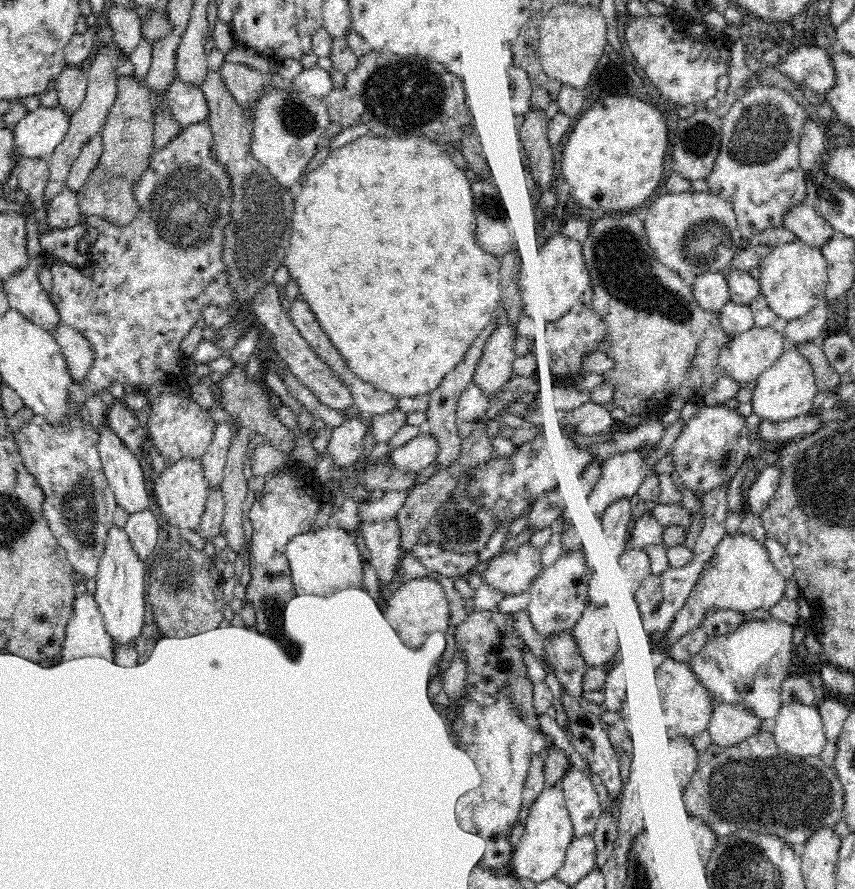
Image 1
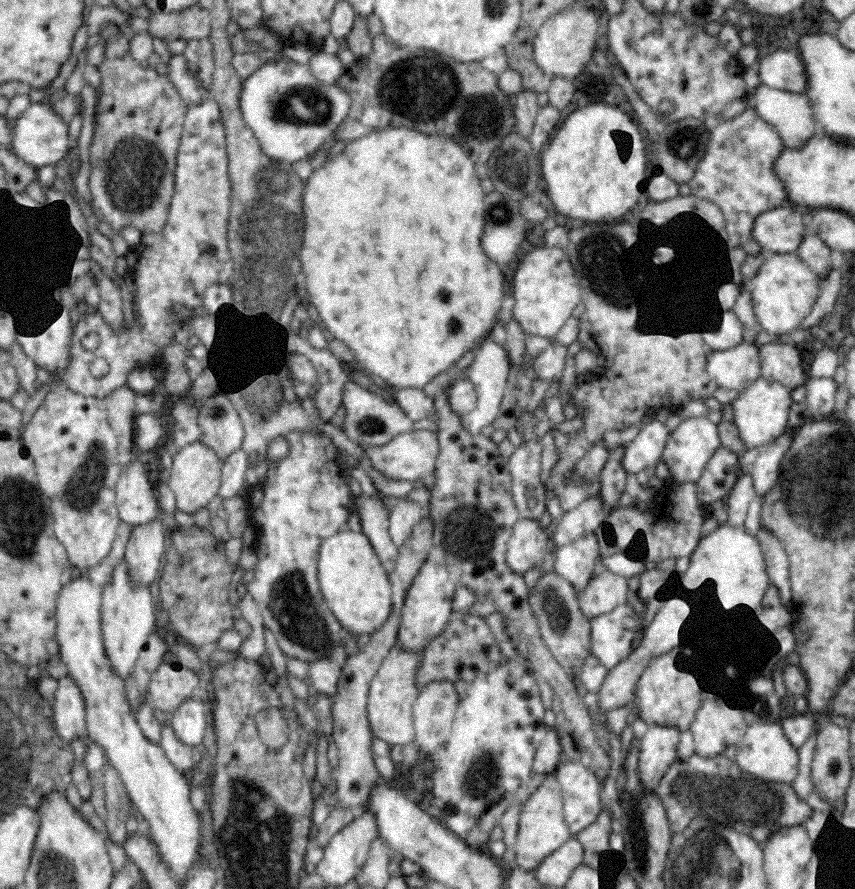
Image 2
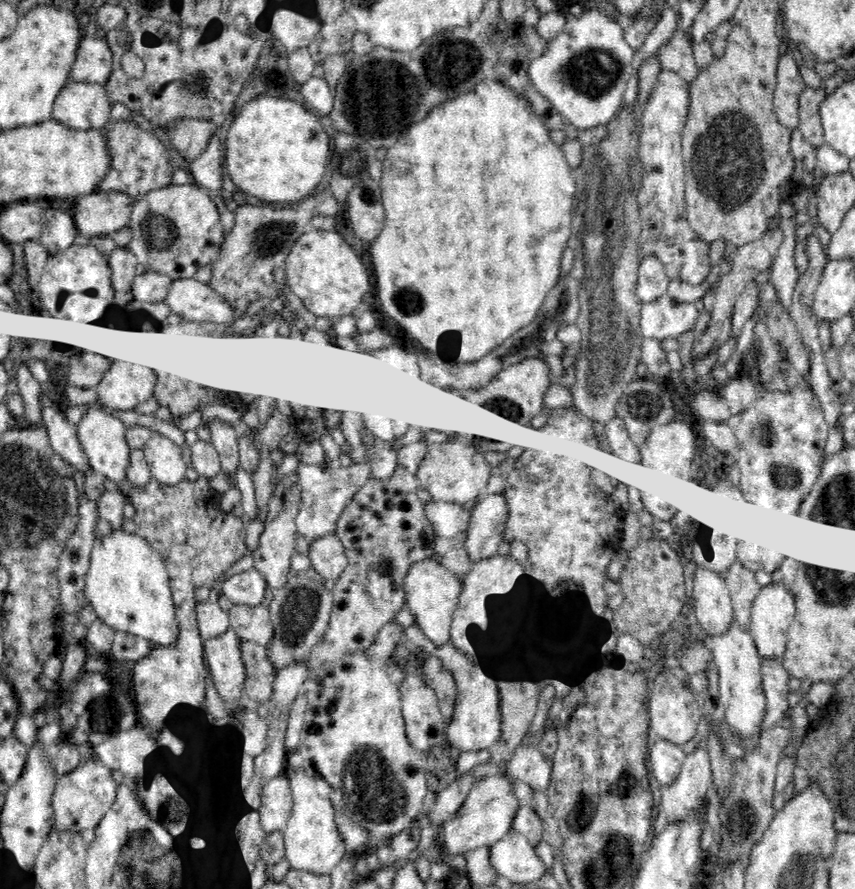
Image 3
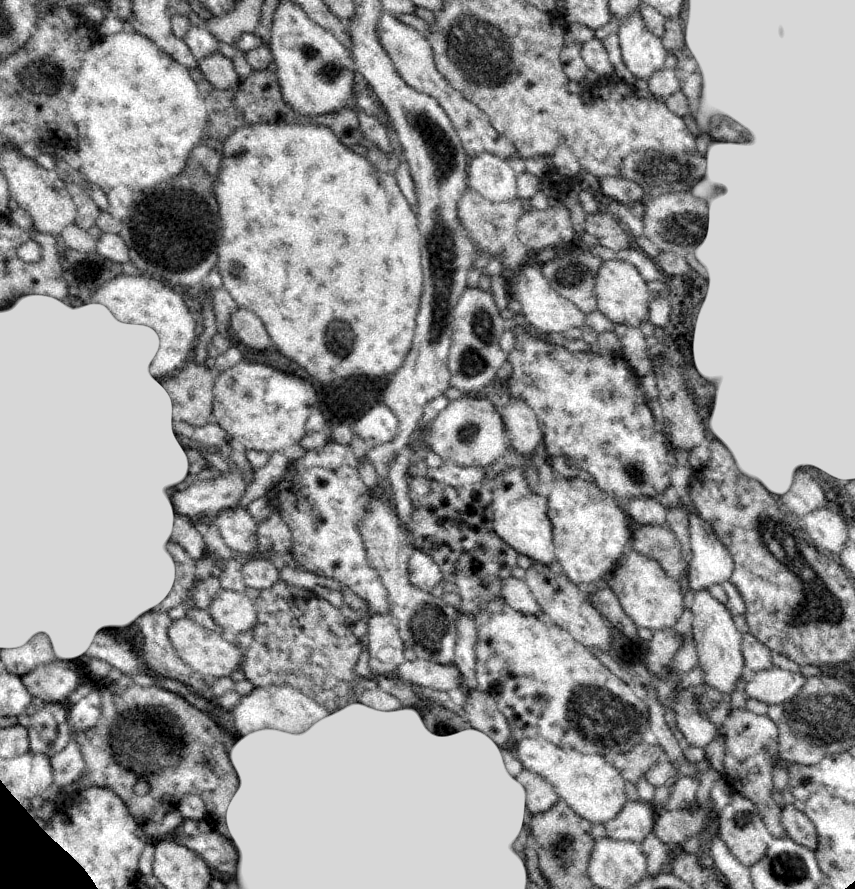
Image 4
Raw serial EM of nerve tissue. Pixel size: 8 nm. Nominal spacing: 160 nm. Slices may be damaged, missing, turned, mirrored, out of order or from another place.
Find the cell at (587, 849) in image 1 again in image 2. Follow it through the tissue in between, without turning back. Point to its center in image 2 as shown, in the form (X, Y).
(553, 871)

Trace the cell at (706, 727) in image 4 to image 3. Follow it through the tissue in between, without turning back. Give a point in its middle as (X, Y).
(450, 801)

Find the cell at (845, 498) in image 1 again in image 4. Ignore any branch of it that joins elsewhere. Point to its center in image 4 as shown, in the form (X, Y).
(154, 734)

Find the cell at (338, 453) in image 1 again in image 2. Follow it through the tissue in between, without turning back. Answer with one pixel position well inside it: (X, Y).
(372, 422)

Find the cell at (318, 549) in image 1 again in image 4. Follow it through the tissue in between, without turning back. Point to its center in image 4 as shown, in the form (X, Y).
(590, 527)

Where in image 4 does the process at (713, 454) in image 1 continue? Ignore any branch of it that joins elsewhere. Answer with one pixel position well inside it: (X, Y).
(233, 610)

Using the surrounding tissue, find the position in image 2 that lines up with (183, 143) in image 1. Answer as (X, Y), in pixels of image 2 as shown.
(204, 135)

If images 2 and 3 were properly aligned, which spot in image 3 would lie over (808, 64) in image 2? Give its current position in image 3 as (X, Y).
(48, 56)

